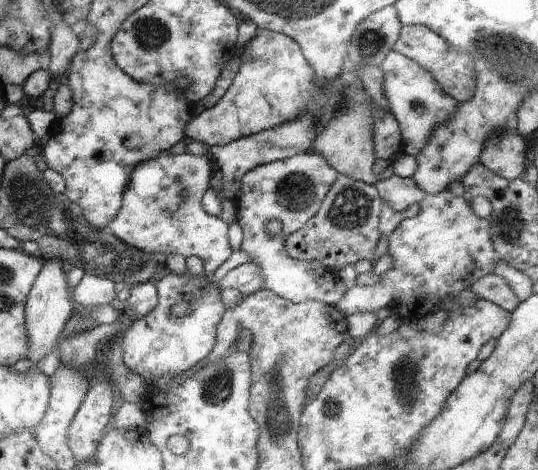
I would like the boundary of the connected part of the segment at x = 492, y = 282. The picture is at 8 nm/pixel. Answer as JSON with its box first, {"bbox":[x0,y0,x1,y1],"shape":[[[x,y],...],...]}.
{"bbox":[471,273,521,313],"shape":[[[494,273],[479,278],[471,285],[472,292],[479,296],[480,301],[490,301],[509,313],[521,303],[521,300],[512,292],[508,283]]]}

